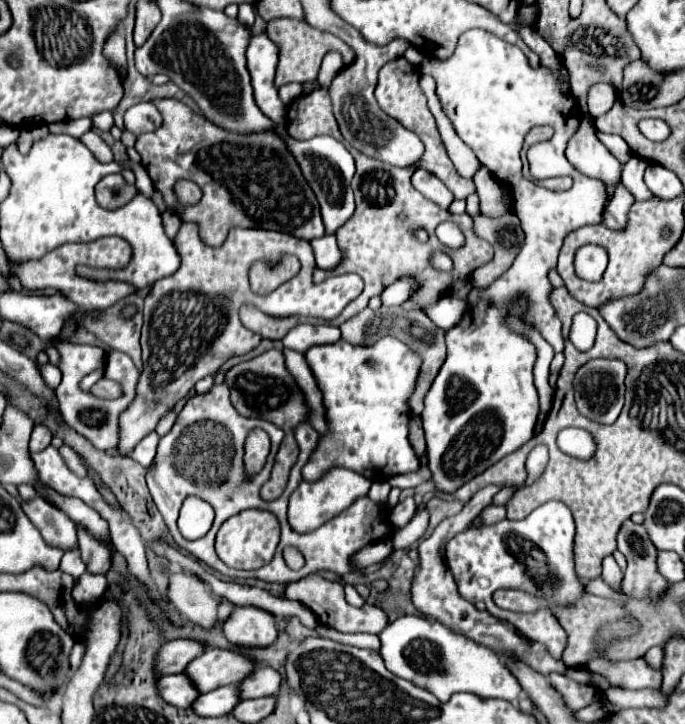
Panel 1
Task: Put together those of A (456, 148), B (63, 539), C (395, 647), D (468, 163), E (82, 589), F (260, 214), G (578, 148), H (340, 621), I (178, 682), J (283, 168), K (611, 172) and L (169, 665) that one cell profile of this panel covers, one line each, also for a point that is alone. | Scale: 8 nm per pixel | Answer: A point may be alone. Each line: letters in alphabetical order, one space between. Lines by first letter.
A D
B
C
E
F J
G K
H
I
L

